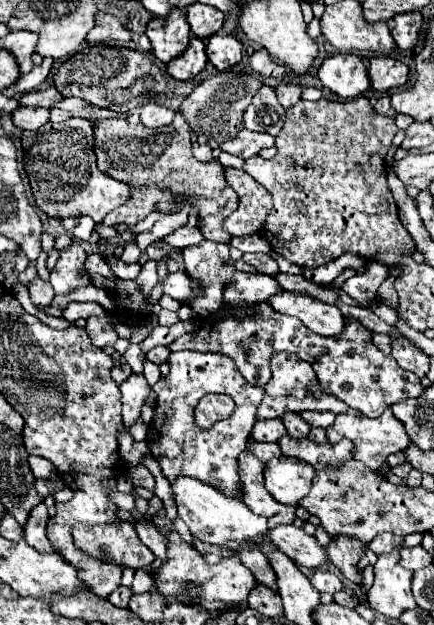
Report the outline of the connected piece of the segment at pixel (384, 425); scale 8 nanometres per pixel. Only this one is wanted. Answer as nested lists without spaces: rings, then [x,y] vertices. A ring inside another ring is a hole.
[[[386,407],[386,411],[376,417],[376,419],[370,419],[366,415],[358,415],[358,411],[350,409],[348,413],[342,413],[342,415],[336,415],[336,421],[326,429],[328,433],[328,441],[330,443],[338,443],[342,439],[350,439],[356,447],[354,447],[354,459],[362,461],[364,465],[368,465],[372,471],[376,471],[388,455],[392,453],[398,453],[398,451],[404,451],[408,445],[410,445],[410,439],[404,431],[404,425],[394,419],[394,413],[390,407]]]

